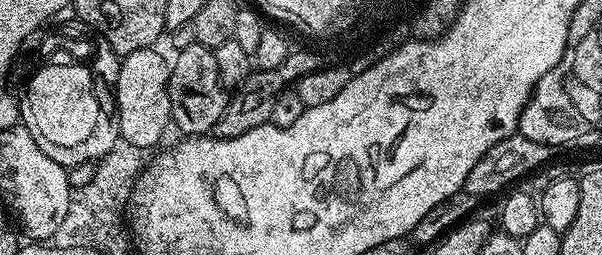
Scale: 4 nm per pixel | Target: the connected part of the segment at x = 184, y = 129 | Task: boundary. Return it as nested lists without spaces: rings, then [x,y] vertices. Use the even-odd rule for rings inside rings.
[[[198,42],[187,45],[175,52],[168,72],[168,92],[170,93],[170,109],[172,123],[184,137],[208,135],[212,126],[222,117],[222,109],[226,109],[229,92],[218,77],[218,61],[215,50],[204,47]]]

